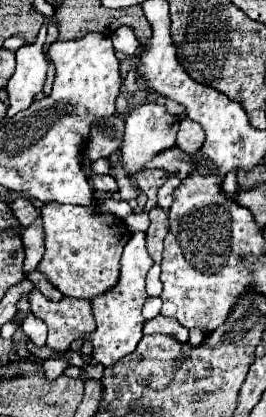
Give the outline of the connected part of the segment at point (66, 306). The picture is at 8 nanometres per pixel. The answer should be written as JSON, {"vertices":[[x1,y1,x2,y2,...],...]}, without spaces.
{"vertices":[[34,290,30,294,30,306,32,306,32,314,36,318,40,318,42,322,46,322,48,328,48,335,46,340,46,346,56,350,58,352,66,352,70,348,70,344,74,341,74,336,79,336,84,342,80,354,85,364,90,364,92,357,92,346,87,339,88,334,94,330,94,316,92,316,92,310,90,310,90,302,88,300,82,300,82,298,68,298,64,296,60,302,50,302,50,300,44,300,42,292]]}

